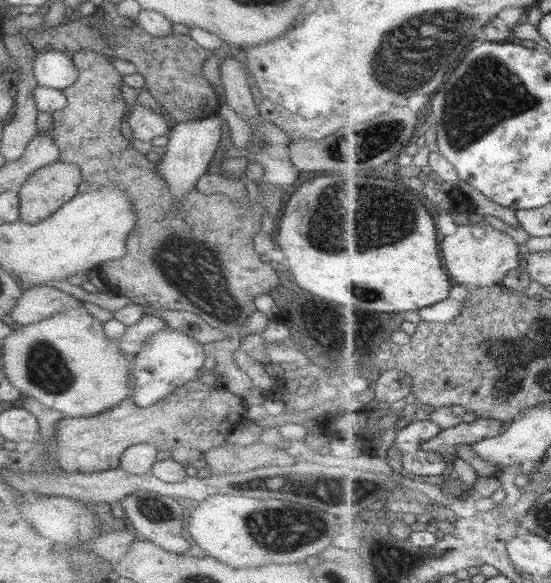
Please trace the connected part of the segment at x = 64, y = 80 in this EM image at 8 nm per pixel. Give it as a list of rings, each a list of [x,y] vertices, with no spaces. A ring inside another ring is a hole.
[[[56,49],[39,50],[34,57],[34,76],[38,85],[63,91],[79,77],[73,57]]]

